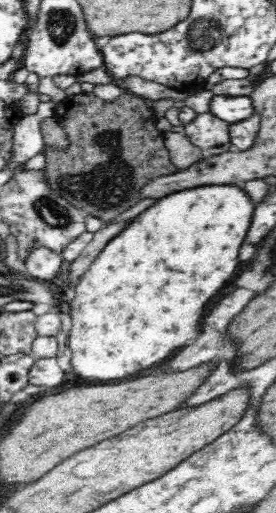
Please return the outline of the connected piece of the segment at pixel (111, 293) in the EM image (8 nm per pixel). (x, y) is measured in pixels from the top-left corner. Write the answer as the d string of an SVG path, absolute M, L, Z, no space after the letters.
M204 185L204 187L198 187L198 189L172 193L164 199L160 199L156 205L148 207L144 213L140 213L132 221L132 225L128 223L128 227L104 246L104 251L81 275L80 282L75 287L75 296L69 298L72 330L68 341L70 342L72 367L74 368L72 375L86 379L86 381L114 381L114 379L124 379L124 377L131 379L139 376L140 371L148 371L150 367L164 363L168 357L178 353L184 345L188 345L188 341L196 339L200 335L200 329L202 329L200 323L206 315L206 305L210 303L214 293L218 293L232 279L232 275L236 275L238 247L244 243L246 231L248 231L250 221L252 221L252 211L254 211L254 203L240 185Z

